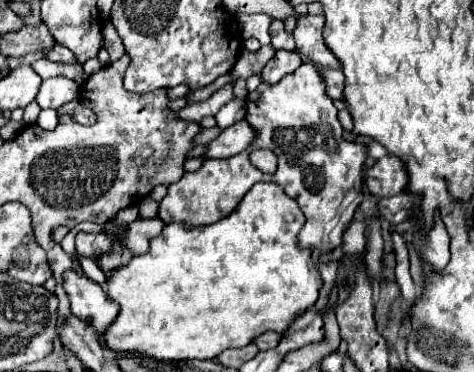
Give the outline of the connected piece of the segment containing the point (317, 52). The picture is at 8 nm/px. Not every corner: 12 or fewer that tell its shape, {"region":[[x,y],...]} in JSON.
{"region":[[299,16],[297,50],[325,68],[339,68],[327,50],[323,16]]}

